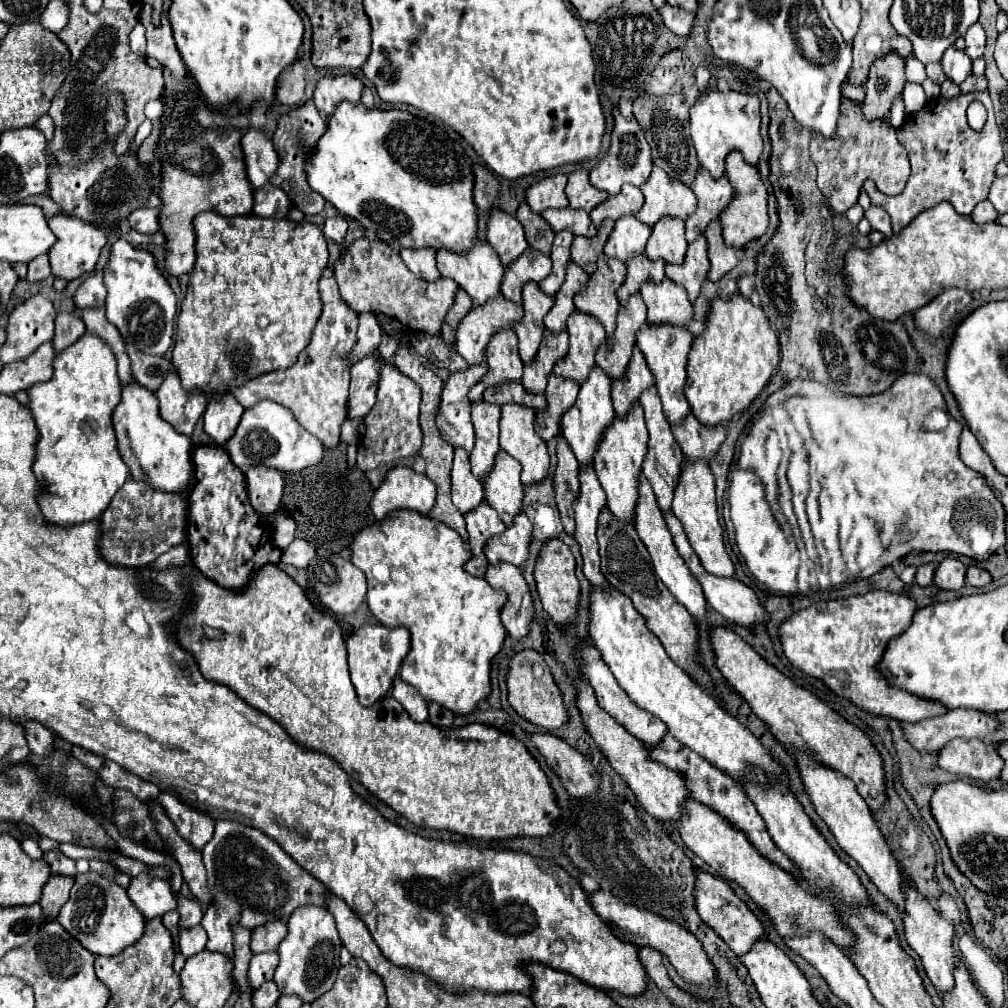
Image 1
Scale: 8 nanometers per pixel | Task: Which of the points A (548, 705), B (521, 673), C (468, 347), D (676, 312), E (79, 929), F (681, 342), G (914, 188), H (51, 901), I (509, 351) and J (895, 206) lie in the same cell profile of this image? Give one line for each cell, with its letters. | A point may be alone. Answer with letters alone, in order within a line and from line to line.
A B
C
D
E
F
G J
H
I

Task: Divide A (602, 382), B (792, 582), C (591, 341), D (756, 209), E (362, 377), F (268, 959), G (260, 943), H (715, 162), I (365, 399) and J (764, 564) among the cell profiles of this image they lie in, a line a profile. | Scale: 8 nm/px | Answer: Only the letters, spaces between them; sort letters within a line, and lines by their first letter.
A
B J
C
D
E I
F
G
H

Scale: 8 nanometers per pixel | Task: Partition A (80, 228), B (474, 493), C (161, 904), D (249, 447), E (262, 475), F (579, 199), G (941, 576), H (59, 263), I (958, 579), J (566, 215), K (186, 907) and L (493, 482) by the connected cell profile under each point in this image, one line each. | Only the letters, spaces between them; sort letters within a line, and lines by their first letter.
A H
B
C
D
E
F
G I
J
K
L

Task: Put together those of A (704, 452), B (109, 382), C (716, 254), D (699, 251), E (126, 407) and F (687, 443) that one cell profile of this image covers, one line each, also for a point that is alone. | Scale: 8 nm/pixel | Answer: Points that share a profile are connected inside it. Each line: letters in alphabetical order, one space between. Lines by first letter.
A F
B
C
D
E

